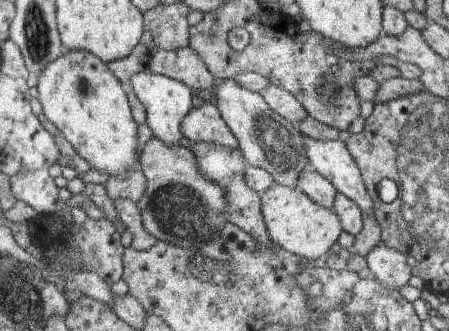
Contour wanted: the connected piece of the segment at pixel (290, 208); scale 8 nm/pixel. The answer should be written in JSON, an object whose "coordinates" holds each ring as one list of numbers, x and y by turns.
{"coordinates":[[275,183,261,197,261,208,271,239,305,262,322,258,338,242,343,232,341,217,334,208,327,208,314,201,299,187]]}

